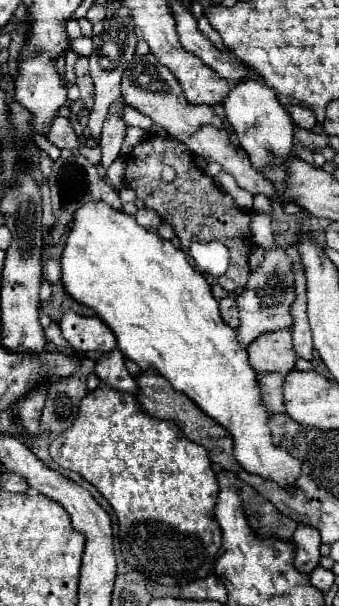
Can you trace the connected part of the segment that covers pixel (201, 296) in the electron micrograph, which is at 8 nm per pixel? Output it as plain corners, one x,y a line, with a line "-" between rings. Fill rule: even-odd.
104,202
84,204
74,216
62,252
62,284
76,302
94,308
112,328
118,348
126,358
134,360
142,370
154,366
176,390
184,392
202,408
202,412
228,430
234,440
234,458
246,472
278,482
286,492
294,492
296,476
300,476
300,460
292,458
284,448
272,442
272,432
268,428
270,414
262,406
258,374
248,364
246,346
238,344
236,332
224,324
210,284
188,264
186,254
180,248
162,240
154,228
146,230
138,226
134,216
118,212

